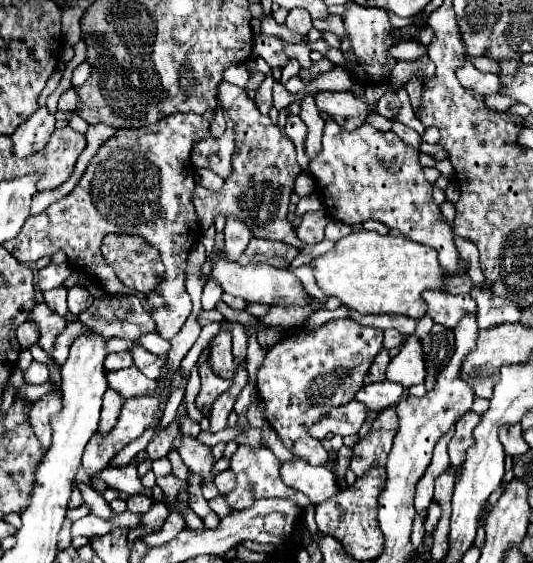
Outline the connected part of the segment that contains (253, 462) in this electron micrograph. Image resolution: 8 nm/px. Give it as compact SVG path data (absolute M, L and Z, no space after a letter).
M246 444L238 446L236 454L230 458L230 468L234 470L234 474L238 478L236 488L228 494L228 504L232 506L232 510L248 508L254 500L258 500L258 498L272 498L272 496L290 498L300 508L306 508L310 504L310 500L302 492L298 492L298 490L294 490L294 488L290 488L290 486L286 486L282 482L282 478L278 474L278 466L280 466L280 460L266 446L258 446L258 448L252 448L252 446L246 446Z

